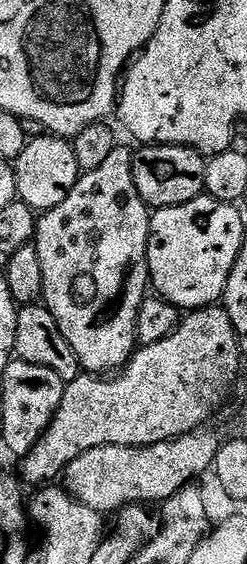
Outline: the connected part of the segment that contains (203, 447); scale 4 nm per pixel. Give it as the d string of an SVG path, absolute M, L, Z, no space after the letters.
M194 431L172 441L154 445L104 445L95 447L69 464L63 474L63 485L70 497L102 515L116 514L126 505L164 503L178 496L192 477L209 473L217 457L219 440L213 433Z

